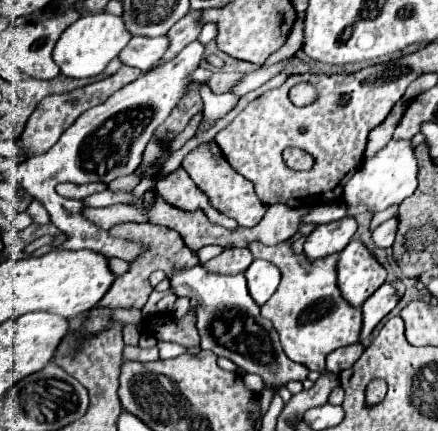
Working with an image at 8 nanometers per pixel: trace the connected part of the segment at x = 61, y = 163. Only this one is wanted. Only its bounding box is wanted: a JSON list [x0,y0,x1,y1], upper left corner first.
[16,40,206,260]

